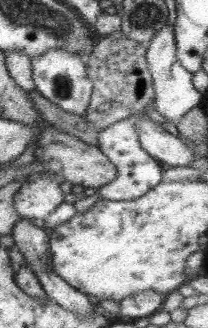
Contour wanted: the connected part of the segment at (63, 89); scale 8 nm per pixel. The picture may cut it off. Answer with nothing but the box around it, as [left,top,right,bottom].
[31,48,92,115]

